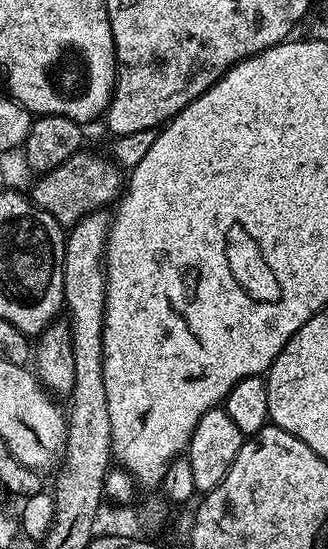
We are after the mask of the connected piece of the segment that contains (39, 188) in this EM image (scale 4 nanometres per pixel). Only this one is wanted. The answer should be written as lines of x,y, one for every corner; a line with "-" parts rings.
78,152
49,173
39,174
32,185
30,200
33,206
41,213
54,215
54,219
61,227
78,224
88,213
95,213
108,207
104,205
111,206
121,196
121,170
111,162
104,163
100,158
86,153

